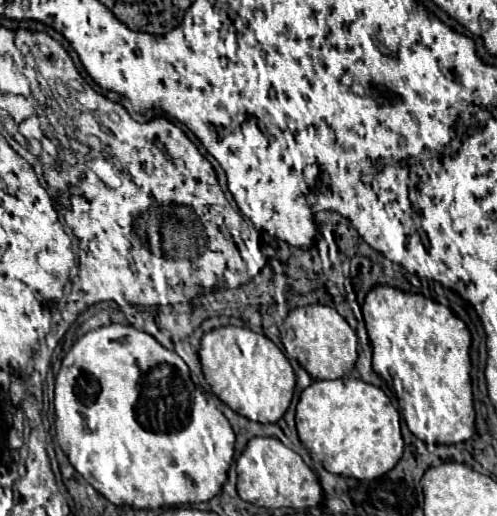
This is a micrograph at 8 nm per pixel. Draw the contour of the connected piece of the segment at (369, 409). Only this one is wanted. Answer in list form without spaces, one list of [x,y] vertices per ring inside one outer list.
[[[363,379],[313,381],[299,397],[295,421],[301,443],[329,473],[371,481],[391,471],[403,455],[399,411],[379,387]]]

